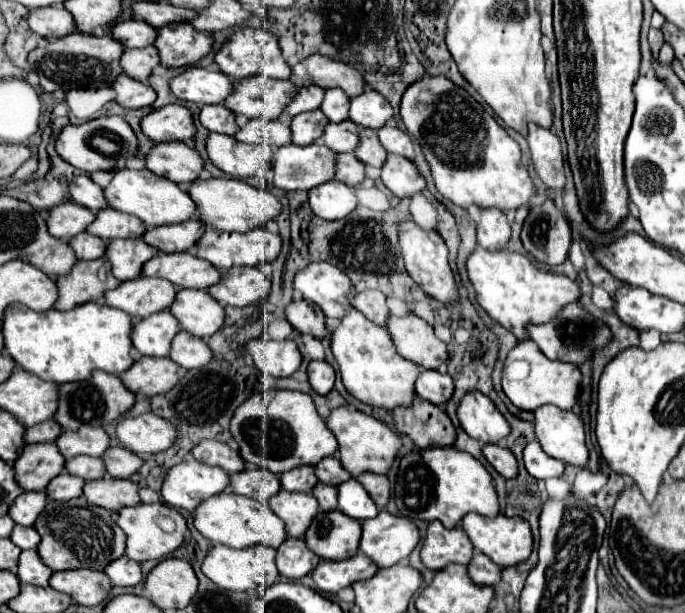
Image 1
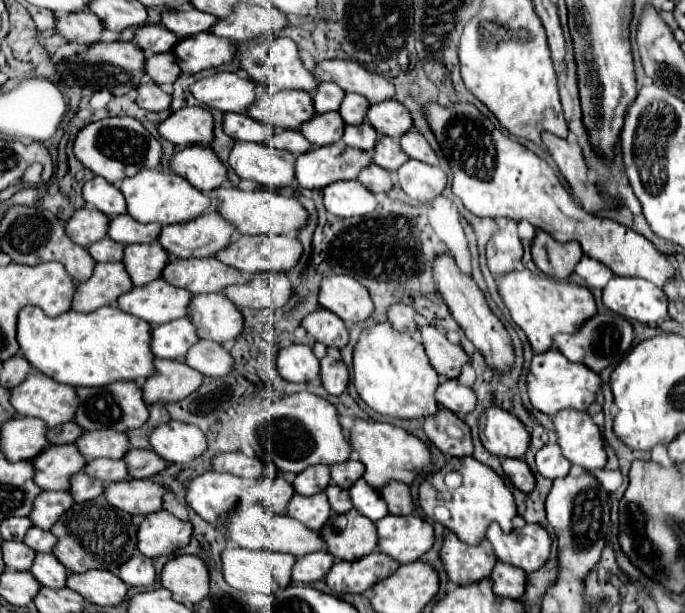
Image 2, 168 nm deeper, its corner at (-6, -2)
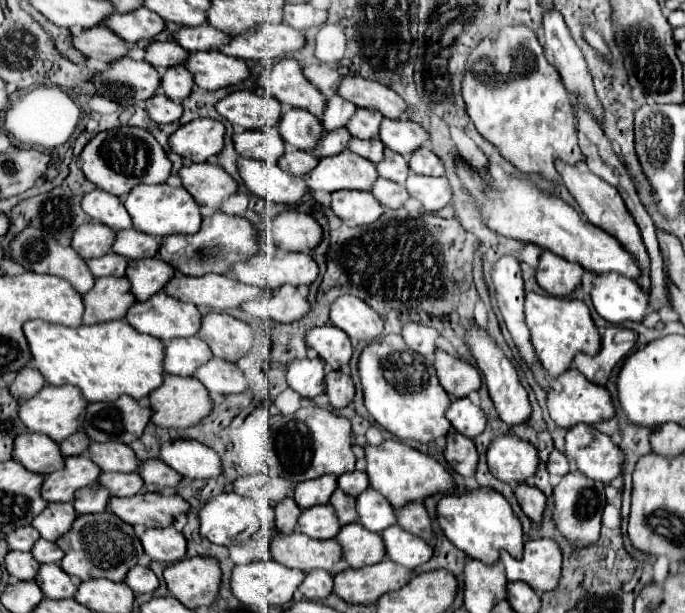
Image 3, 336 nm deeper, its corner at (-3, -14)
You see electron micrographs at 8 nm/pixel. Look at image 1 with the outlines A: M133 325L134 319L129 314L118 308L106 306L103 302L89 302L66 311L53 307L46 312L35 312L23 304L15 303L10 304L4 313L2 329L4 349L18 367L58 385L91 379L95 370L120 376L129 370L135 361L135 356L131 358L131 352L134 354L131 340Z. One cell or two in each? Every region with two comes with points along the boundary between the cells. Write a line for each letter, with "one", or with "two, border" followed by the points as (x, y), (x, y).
A: one

